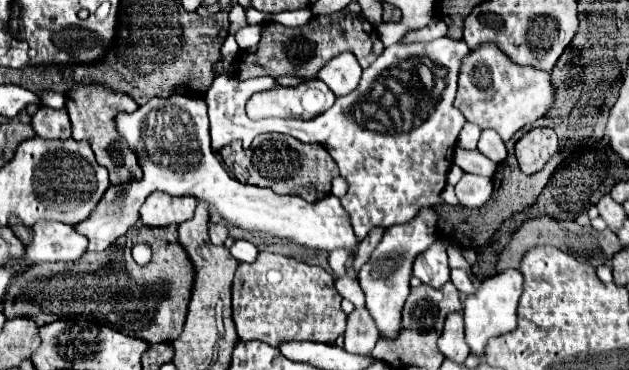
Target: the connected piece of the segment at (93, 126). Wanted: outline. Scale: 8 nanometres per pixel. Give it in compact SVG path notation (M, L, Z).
M77 86L69 96L67 112L73 124L73 138L75 140L87 140L95 152L95 158L101 166L109 170L109 178L113 186L123 186L127 182L139 180L143 176L135 152L129 150L127 142L117 134L113 118L119 112L133 112L137 104L127 96L127 94L117 94L111 90L105 90L103 86Z

